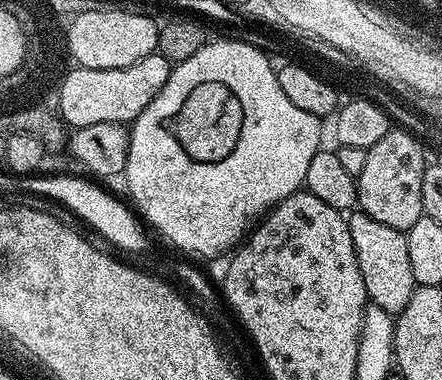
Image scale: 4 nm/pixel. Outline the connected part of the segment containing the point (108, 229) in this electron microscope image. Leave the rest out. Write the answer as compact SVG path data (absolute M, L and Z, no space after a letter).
M41 174L27 176L18 181L18 189L27 194L44 195L64 205L82 219L96 235L107 239L109 244L112 244L118 251L123 250L131 254L143 251L149 244L149 238L142 219L125 202L124 205L111 193L97 185L100 183L88 177L79 176L51 176L49 178L43 178Z

